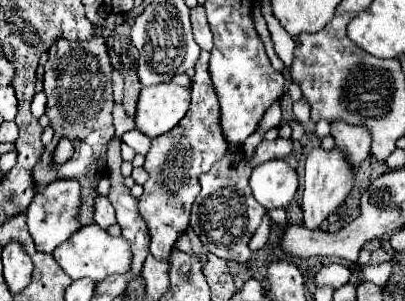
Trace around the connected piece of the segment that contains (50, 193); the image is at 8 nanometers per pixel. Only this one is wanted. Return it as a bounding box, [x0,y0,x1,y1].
[27,179,83,253]

